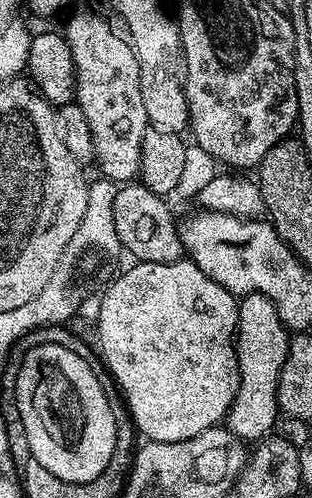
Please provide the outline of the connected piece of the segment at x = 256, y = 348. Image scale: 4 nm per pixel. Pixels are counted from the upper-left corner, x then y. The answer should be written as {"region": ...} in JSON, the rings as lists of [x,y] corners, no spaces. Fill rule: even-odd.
{"region":[[[244,294],[238,299],[239,319],[235,325],[235,355],[239,369],[239,387],[227,412],[226,429],[244,444],[258,444],[272,433],[275,421],[281,418],[276,390],[279,373],[289,352],[291,338],[273,300],[263,294]]]}

